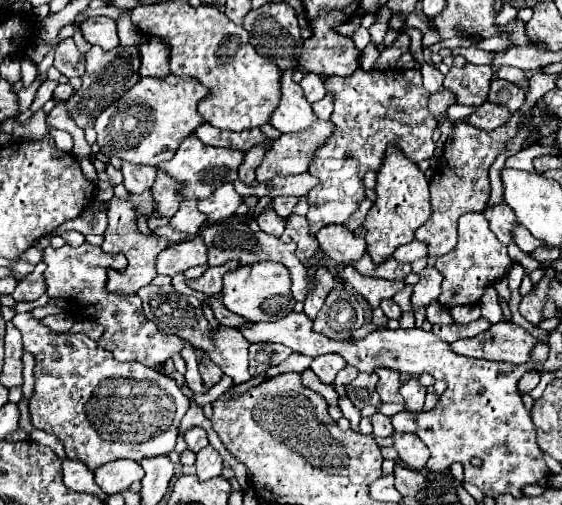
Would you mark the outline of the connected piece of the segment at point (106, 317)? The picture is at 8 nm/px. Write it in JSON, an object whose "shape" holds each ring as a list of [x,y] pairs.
{"shape":[[[89,242],[73,248],[65,244],[63,248],[45,248],[43,250],[43,262],[47,264],[45,270],[45,282],[47,282],[47,294],[51,298],[65,298],[73,304],[79,304],[79,312],[83,318],[95,318],[99,324],[105,326],[105,334],[101,336],[99,344],[109,350],[115,360],[119,362],[141,362],[145,366],[155,368],[157,364],[163,364],[167,358],[171,358],[175,352],[183,350],[183,340],[173,334],[165,334],[157,330],[141,310],[141,298],[139,296],[117,296],[107,292],[107,270],[125,270],[125,256],[121,254],[107,254],[97,246],[91,246]]]}

